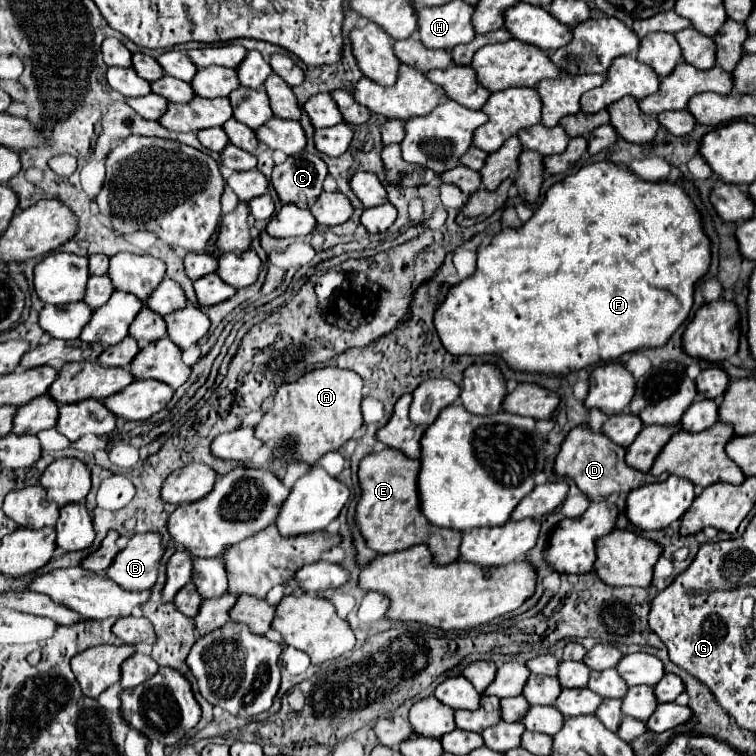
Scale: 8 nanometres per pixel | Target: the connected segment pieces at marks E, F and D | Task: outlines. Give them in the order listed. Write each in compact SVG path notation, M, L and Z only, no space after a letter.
M383 449L381 453L371 453L359 463L359 485L361 497L355 507L355 525L363 535L369 549L377 553L395 553L417 543L429 545L435 565L453 563L459 555L461 533L451 529L441 529L423 517L417 499L417 473L419 461L401 455L397 449Z
M593 163L581 167L577 173L567 175L559 183L555 183L543 203L535 209L533 217L519 227L501 229L489 245L477 249L477 269L471 277L459 281L447 293L447 299L439 305L439 311L433 315L433 323L443 347L453 355L495 355L501 357L511 371L539 373L561 377L571 371L579 371L583 367L609 363L619 359L625 353L653 349L667 343L667 339L675 333L675 329L687 319L693 307L693 287L707 273L711 261L709 239L703 233L701 217L685 191L675 183L647 183L637 179L629 169L617 167L613 163Z
M581 425L571 429L569 435L565 437L561 451L555 459L553 471L559 477L571 477L581 493L585 493L591 501L599 501L599 499L607 499L613 493L621 495L645 485L645 475L637 469L627 467L623 463L623 455L625 455L623 447L611 443L611 439L607 439L603 433L593 433L589 431L589 427Z

